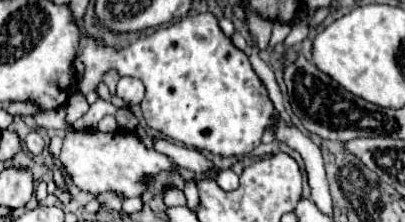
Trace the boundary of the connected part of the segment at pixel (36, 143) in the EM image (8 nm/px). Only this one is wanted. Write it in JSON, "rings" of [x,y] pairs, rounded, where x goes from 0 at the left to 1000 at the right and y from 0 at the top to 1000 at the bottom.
{"rings":[[[84,590],[84,599],[74,599],[74,608],[64,617],[64,653],[69,653],[69,680],[74,680],[74,689],[84,689],[84,698],[94,698],[94,689],[114,662],[109,626],[104,626],[99,608],[89,608],[89,590]]]}

